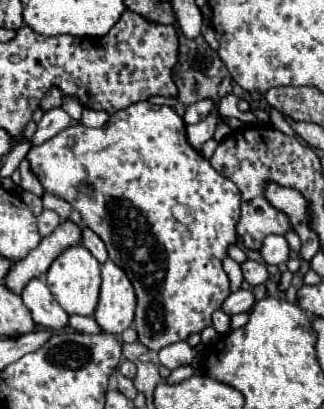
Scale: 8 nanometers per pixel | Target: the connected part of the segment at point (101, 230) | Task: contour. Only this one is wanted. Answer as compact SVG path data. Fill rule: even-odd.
M140 101L134 103L118 113L114 113L108 123L100 129L92 129L92 127L84 127L84 125L74 125L68 127L64 131L60 131L56 137L52 137L50 141L32 147L30 153L26 155L26 159L32 165L32 171L38 175L44 191L68 201L76 211L80 211L82 215L82 223L86 227L90 227L104 243L108 249L108 257L110 261L114 261L118 267L122 267L128 275L128 279L134 285L136 297L138 297L138 305L136 305L136 331L138 331L138 339L142 345L146 345L152 351L160 351L166 345L172 345L176 341L186 341L186 337L190 333L200 333L204 327L212 325L212 313L216 309L220 309L220 305L224 303L224 299L230 295L230 279L226 275L226 271L222 269L222 259L228 255L226 249L230 243L236 243L236 223L240 219L240 191L238 187L222 177L218 171L212 169L210 161L202 157L202 153L198 153L186 139L186 125L182 121L182 117L168 105L152 105L148 101Z

